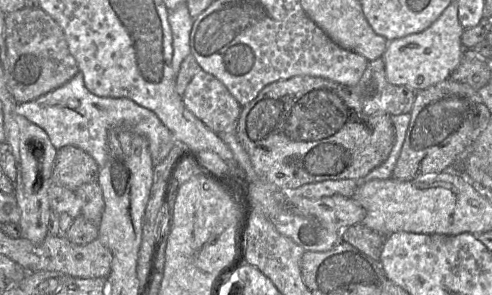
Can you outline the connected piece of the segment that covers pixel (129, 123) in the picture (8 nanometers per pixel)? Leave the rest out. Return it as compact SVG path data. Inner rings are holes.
M80 71L67 83L49 93L35 100L17 104L16 111L41 127L56 149L66 145L79 147L93 157L99 169L106 161L107 136L111 128L127 129L146 137L153 168L168 156L176 143L170 131L154 112L128 98L100 97L92 94L85 87Z

